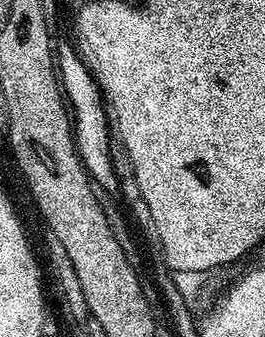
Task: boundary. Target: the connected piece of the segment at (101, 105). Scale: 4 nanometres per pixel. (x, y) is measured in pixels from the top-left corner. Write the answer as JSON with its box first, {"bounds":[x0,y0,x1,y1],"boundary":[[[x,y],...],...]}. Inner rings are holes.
{"bounds":[56,39,119,195],"boundary":[[[66,39],[60,40],[56,53],[59,59],[59,73],[62,75],[63,86],[67,95],[66,100],[74,115],[75,145],[78,148],[79,157],[83,163],[87,164],[88,173],[93,176],[94,181],[107,194],[113,195],[116,194],[119,181],[115,175],[111,159],[111,145],[109,143],[111,123],[106,102],[95,77],[92,76],[91,70],[86,65],[86,60],[80,55],[76,46],[73,43],[72,45]]]}

